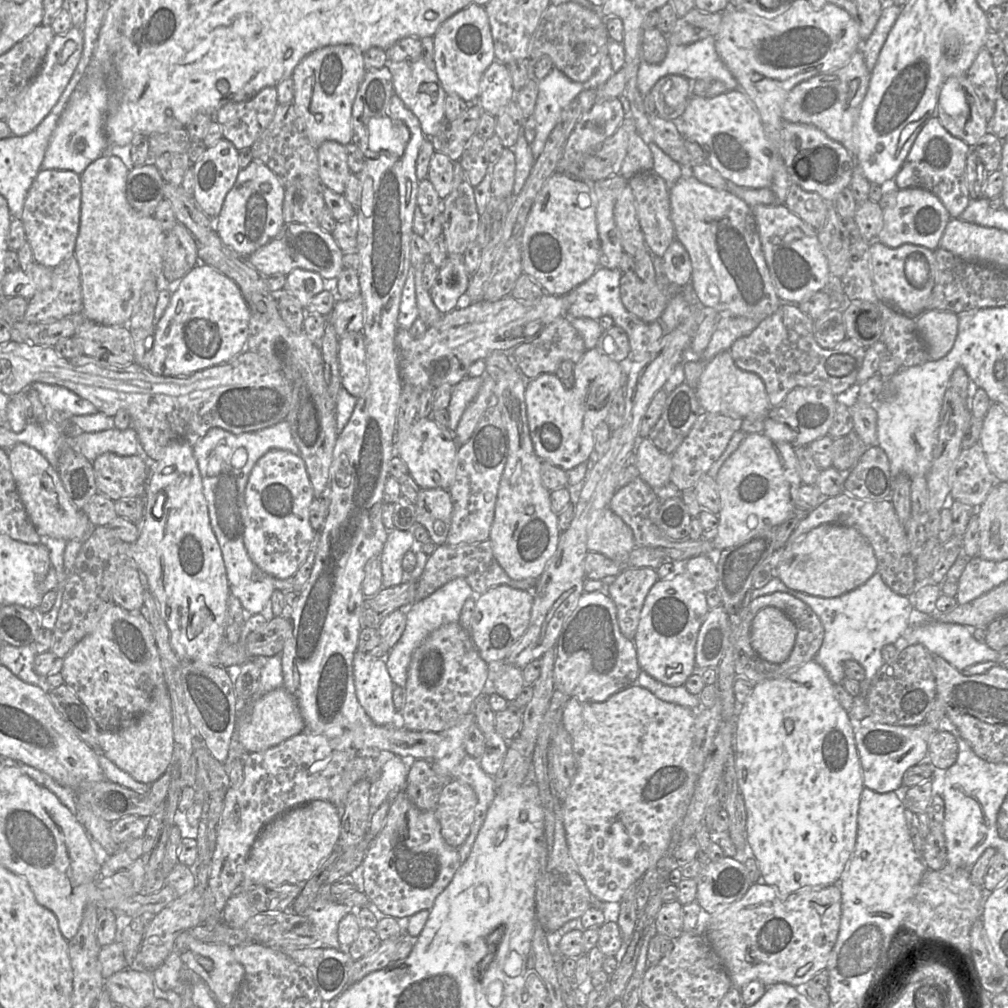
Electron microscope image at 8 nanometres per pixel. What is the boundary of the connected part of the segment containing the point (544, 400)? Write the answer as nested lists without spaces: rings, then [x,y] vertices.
[[[596,347],[586,350],[574,365],[574,386],[566,389],[555,373],[544,373],[528,380],[525,391],[527,420],[534,451],[541,459],[548,461],[565,471],[586,462],[594,450],[594,431],[599,423],[606,420],[613,398],[621,388],[625,388],[625,375],[619,362],[610,359]]]

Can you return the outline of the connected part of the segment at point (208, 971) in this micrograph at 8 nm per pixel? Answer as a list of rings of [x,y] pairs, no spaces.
[[[185,931],[177,937],[174,950],[179,953],[184,964],[207,984],[219,1006],[232,1006],[245,974],[245,969],[235,958],[232,947],[201,942],[190,931]]]

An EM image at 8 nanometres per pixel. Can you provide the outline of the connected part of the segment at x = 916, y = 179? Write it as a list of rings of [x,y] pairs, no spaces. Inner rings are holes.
[[[937,116],[930,117],[894,178],[898,189],[926,189],[939,198],[952,219],[958,218],[970,201],[966,182],[966,159],[970,150],[967,143],[943,127]]]

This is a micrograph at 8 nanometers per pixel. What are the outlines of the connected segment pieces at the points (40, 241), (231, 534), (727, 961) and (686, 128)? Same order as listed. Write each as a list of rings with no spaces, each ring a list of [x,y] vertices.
[[[41,169],[28,190],[21,221],[36,263],[55,268],[74,254],[81,212],[81,177],[70,170]]]
[[[285,420],[255,432],[240,434],[235,434],[219,427],[213,427],[193,446],[193,453],[202,477],[203,493],[207,501],[210,524],[222,552],[229,590],[240,601],[247,615],[262,613],[275,590],[283,593],[291,591],[290,585],[288,585],[289,582],[282,582],[272,578],[271,575],[259,569],[249,557],[244,544],[246,520],[245,488],[250,473],[257,461],[273,449],[286,450],[295,455],[300,455],[300,450],[293,440],[290,426]]]
[[[753,884],[740,900],[712,915],[705,915],[698,930],[693,932],[702,932],[723,963],[733,987],[742,989],[753,980],[762,982],[766,987],[777,983],[797,987],[826,969],[838,937],[841,913],[842,891],[839,884],[804,887],[790,895],[780,895],[769,885]]]
[[[742,88],[728,90],[715,97],[692,95],[678,119],[672,120],[687,140],[696,142],[705,152],[707,163],[717,170],[728,182],[747,188],[770,188],[773,170],[770,157],[765,154],[770,141],[766,136],[761,117]]]

